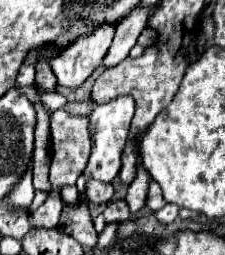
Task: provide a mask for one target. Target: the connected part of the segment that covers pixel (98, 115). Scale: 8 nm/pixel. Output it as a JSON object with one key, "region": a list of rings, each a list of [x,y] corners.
{"region":[[[119,96],[107,104],[99,104],[93,114],[89,116],[91,120],[91,136],[93,136],[93,150],[91,150],[91,158],[87,168],[83,170],[83,174],[79,176],[76,187],[79,192],[85,192],[85,184],[89,180],[99,180],[99,182],[111,182],[121,168],[121,152],[125,148],[127,136],[129,136],[129,128],[131,128],[131,118],[135,112],[135,100],[131,96]]]}

